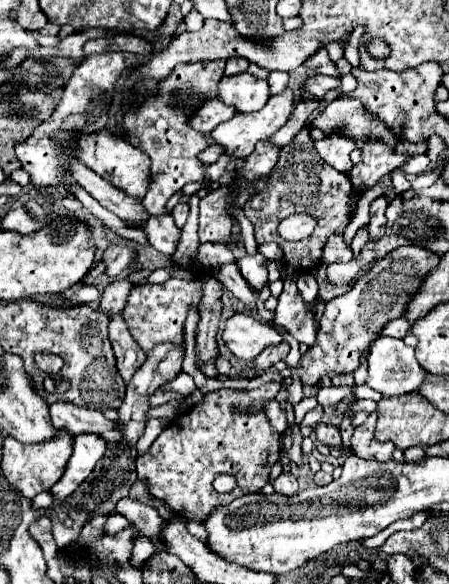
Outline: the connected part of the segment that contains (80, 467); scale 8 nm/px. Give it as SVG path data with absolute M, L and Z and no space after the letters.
M78 435L74 437L74 451L66 465L60 481L50 489L54 501L64 501L94 469L94 465L106 453L106 441L98 435Z

